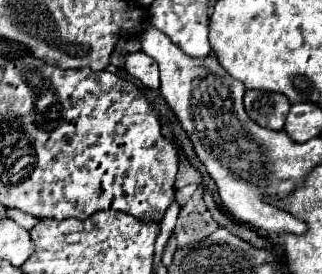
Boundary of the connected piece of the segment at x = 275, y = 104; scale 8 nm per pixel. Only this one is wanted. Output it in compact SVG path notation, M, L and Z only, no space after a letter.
M246 91L244 93L244 107L252 121L260 127L282 131L286 123L286 115L290 111L290 101L282 93L272 91Z

